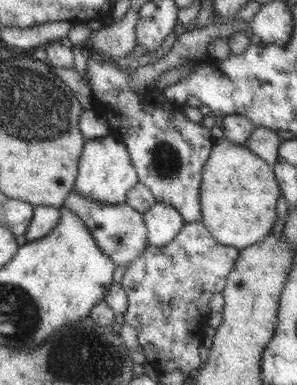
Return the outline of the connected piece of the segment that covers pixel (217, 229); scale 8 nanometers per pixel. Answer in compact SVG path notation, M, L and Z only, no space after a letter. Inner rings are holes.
M224 136L220 139L213 139L210 155L204 163L204 169L202 169L199 188L200 222L204 224L212 239L218 243L240 250L258 243L268 233L271 233L270 229L276 221L274 205L276 205L281 191L274 177L272 165L260 159L245 145L232 143Z

